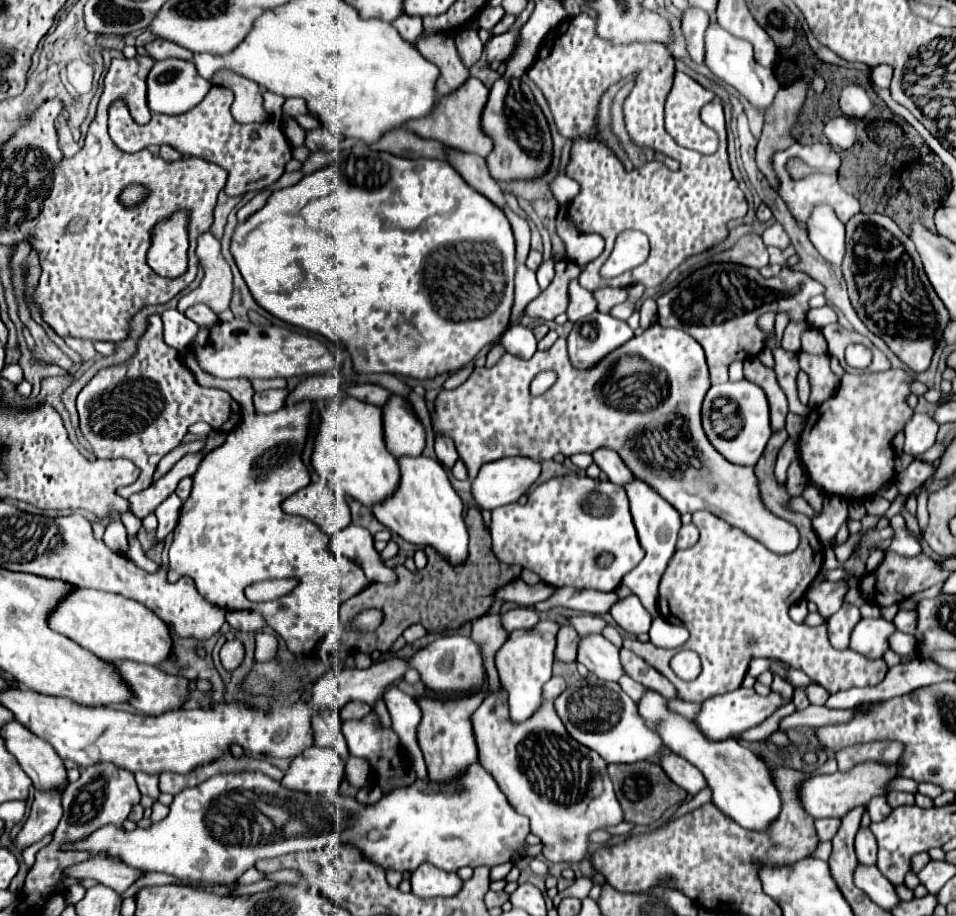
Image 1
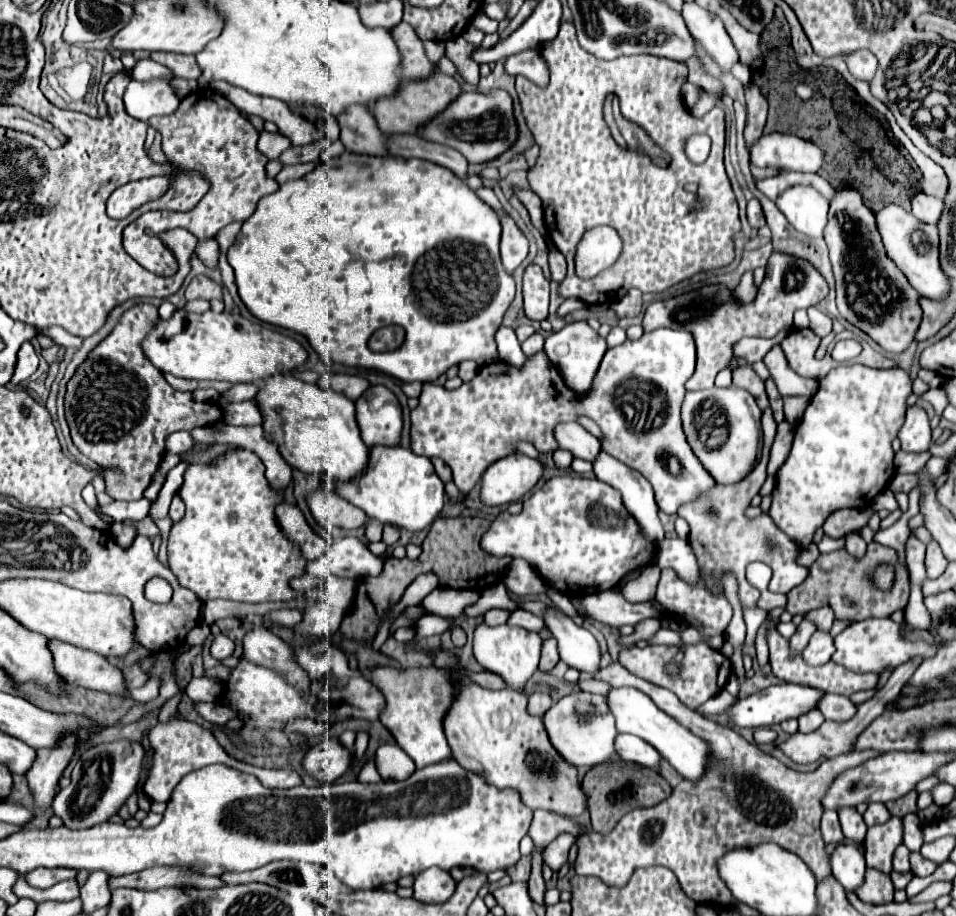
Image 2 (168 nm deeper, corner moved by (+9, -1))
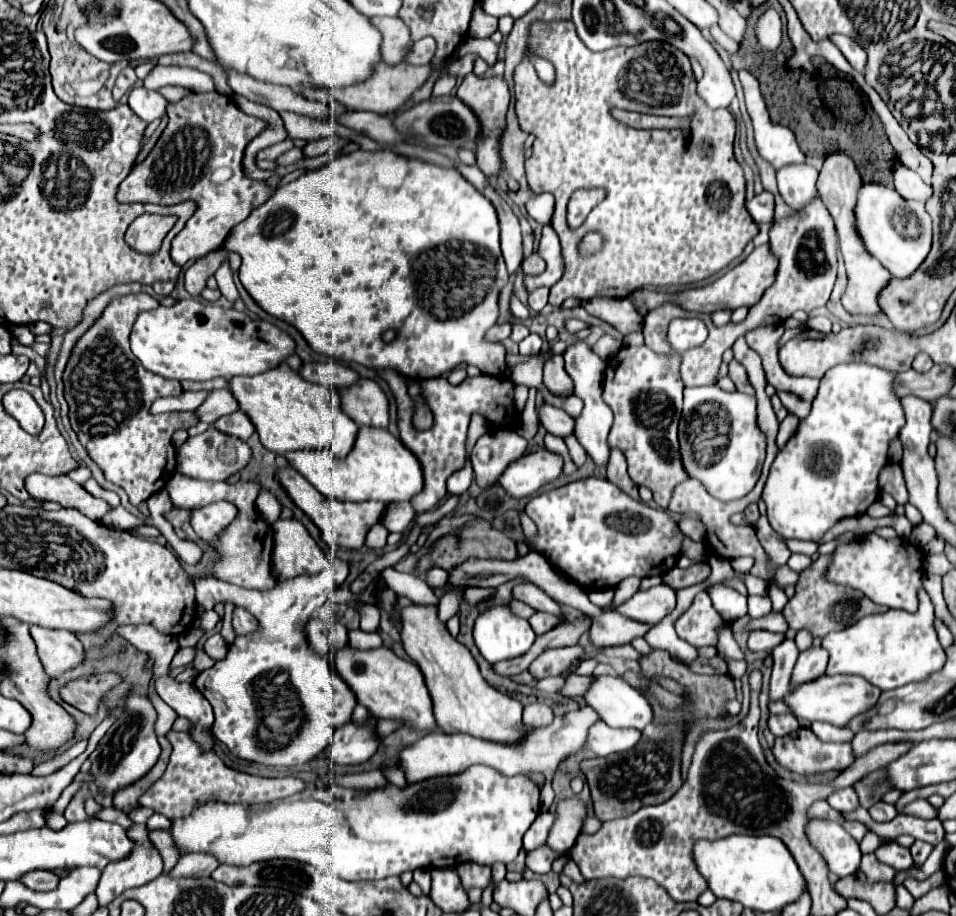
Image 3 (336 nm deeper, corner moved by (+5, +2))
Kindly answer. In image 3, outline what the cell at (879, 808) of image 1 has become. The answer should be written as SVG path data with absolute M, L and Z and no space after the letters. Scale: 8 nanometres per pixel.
M877 803L869 809L869 815L873 817L873 821L885 823L885 821L891 821L897 817L897 809L895 809L895 805L889 805L889 803Z

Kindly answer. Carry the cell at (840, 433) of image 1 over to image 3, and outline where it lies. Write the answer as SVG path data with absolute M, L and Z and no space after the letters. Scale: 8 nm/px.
M867 363L837 365L825 373L811 413L799 421L799 429L793 433L791 441L777 453L763 487L761 499L767 505L769 525L781 537L819 541L839 519L863 515L867 507L879 499L877 475L887 463L889 441L897 437L905 425L901 401L893 393L893 379L895 373Z

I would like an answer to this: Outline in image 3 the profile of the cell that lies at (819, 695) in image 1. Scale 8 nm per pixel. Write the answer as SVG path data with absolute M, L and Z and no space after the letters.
M815 721L811 725L811 731L823 739L823 741L833 741L833 743L843 743L849 739L849 729L845 727L835 727L835 725L827 725L827 723L821 723L821 721Z

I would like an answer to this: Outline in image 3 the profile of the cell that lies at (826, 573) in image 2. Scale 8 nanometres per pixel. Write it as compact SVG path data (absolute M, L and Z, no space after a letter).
M823 555L817 561L813 561L805 571L801 571L799 581L795 583L795 595L787 601L787 605L781 611L781 615L785 617L785 621L789 623L789 627L793 631L807 629L813 635L813 639L823 639L831 631L847 629L847 627L855 625L859 619L863 619L865 615L887 611L885 607L875 605L871 599L867 599L857 589L829 583L825 579L825 569L829 565L829 559L831 559L831 555Z

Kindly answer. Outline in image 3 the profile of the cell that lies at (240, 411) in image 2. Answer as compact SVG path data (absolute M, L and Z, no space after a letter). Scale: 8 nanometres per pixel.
M241 411L231 413L231 415L227 415L227 417L219 417L219 419L213 423L213 427L219 429L221 433L231 435L231 437L239 437L241 441L247 441L247 439L253 435L253 431L255 431L253 423L251 423L251 421L247 419L247 415L243 415Z

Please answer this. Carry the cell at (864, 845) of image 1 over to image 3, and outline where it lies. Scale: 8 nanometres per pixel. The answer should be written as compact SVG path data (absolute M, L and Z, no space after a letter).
M847 787L847 789L837 789L827 797L827 803L835 809L835 811L853 811L859 801L857 801L857 793Z

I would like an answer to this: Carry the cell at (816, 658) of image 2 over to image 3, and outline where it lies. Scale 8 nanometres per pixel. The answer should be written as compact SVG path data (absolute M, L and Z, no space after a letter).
M809 647L799 655L795 669L791 673L791 685L801 685L803 681L813 681L815 677L825 675L827 653L821 647Z

